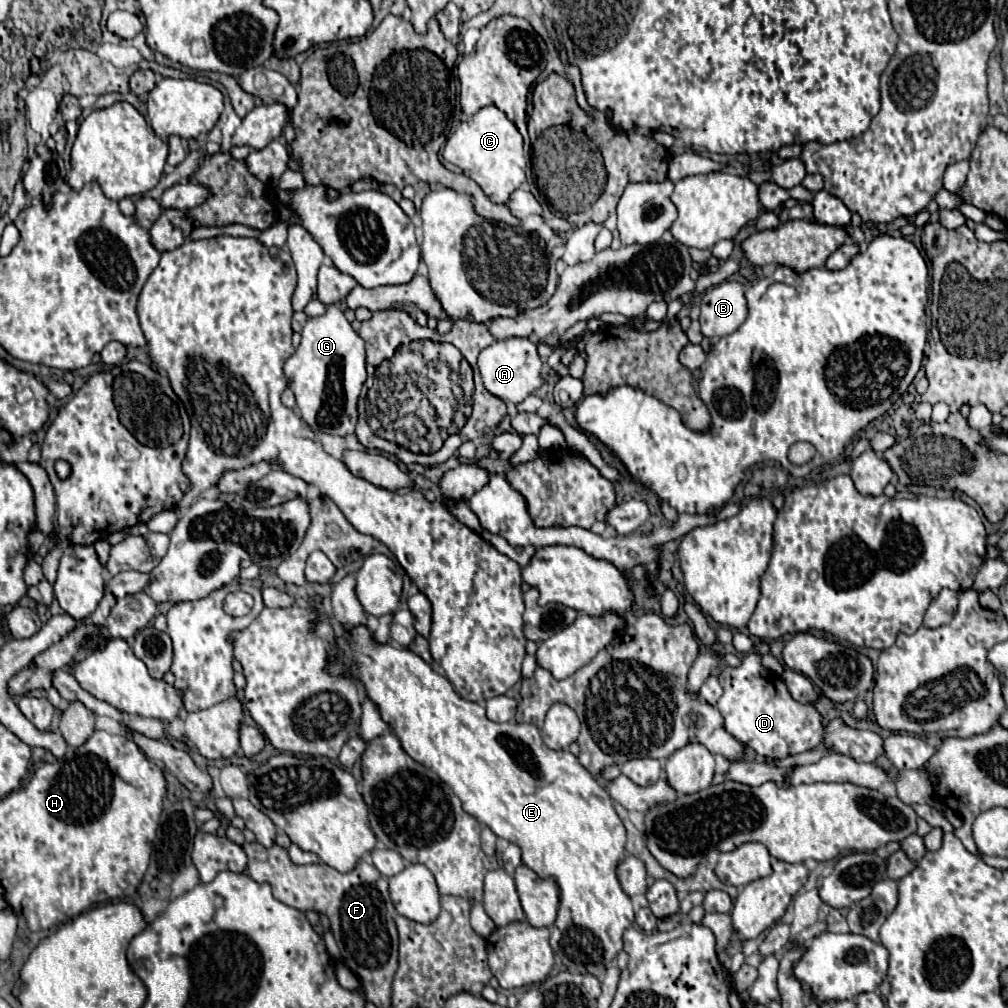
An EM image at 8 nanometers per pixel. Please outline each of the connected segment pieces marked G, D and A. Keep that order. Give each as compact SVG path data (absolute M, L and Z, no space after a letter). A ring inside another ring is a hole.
M330 305L324 315L306 321L302 329L302 343L286 361L284 373L296 395L302 421L316 433L340 437L354 433L358 421L358 397L366 383L364 359L364 341L352 329L338 305Z
M748 653L738 667L728 667L720 675L724 689L716 707L724 717L724 727L746 747L752 747L758 755L770 759L782 759L802 751L818 747L824 739L822 715L812 703L796 701L782 677L768 671L762 665L760 653Z
M508 337L486 347L478 357L478 369L484 379L484 387L502 401L510 401L514 405L522 403L532 391L542 385L542 361L538 357L536 345L522 337Z

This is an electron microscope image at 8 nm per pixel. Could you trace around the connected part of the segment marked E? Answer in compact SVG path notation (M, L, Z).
M356 643L354 647L358 653L352 653L352 657L358 663L360 681L368 697L380 707L382 719L390 723L402 741L404 751L414 761L430 767L460 797L468 815L488 825L500 839L516 843L522 851L522 863L538 877L556 881L560 907L550 927L552 951L570 973L602 979L606 965L614 963L624 947L624 931L636 923L632 901L620 887L616 875L618 865L626 857L626 829L614 811L614 801L608 791L596 783L570 751L548 749L536 725L490 721L484 705L458 697L450 681L436 673L436 669L424 663L416 653L376 643Z

